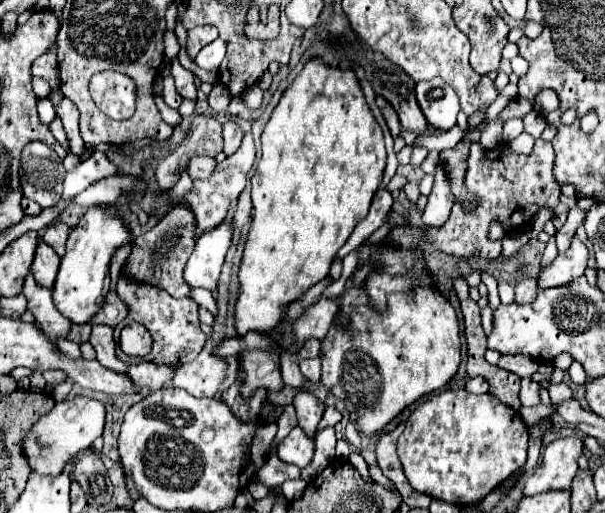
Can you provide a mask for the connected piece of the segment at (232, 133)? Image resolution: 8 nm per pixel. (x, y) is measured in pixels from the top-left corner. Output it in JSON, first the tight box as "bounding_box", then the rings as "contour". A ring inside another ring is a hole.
{"bounding_box":[223,121,243,155],"contour":[[[227,121],[223,125],[223,153],[225,155],[233,155],[237,151],[237,147],[241,145],[241,139],[243,139],[243,131],[237,127],[235,121]]]}

